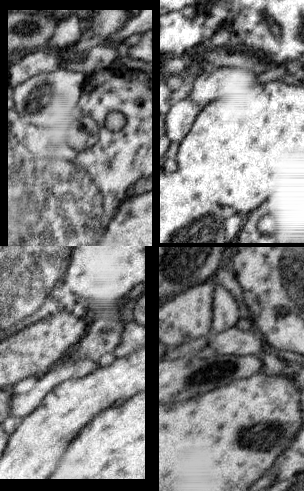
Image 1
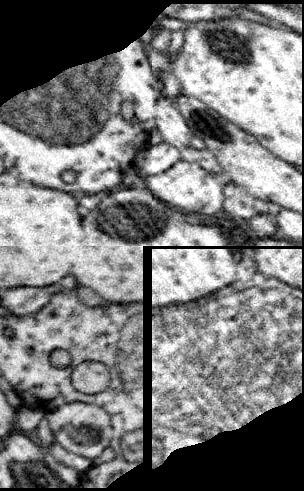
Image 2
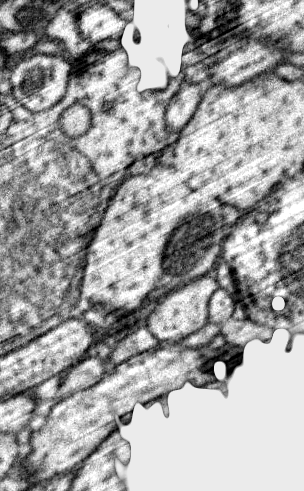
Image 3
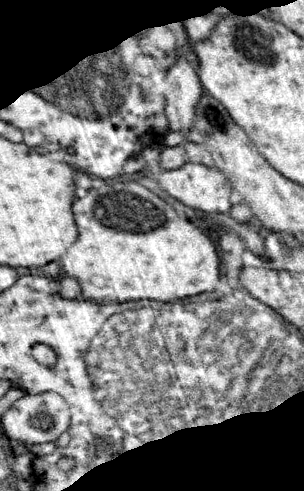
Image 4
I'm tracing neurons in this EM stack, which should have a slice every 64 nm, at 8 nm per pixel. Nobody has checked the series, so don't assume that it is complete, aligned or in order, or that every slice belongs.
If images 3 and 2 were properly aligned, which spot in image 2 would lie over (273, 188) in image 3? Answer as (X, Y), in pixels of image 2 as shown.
(33, 185)

